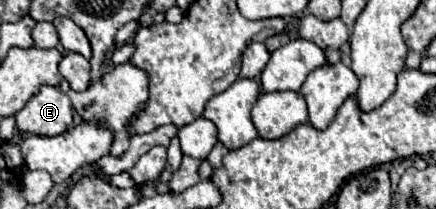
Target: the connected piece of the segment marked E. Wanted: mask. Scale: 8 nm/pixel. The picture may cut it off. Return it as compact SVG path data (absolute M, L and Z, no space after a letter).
M42 86L16 114L16 128L24 134L58 136L72 128L70 98L56 86Z

